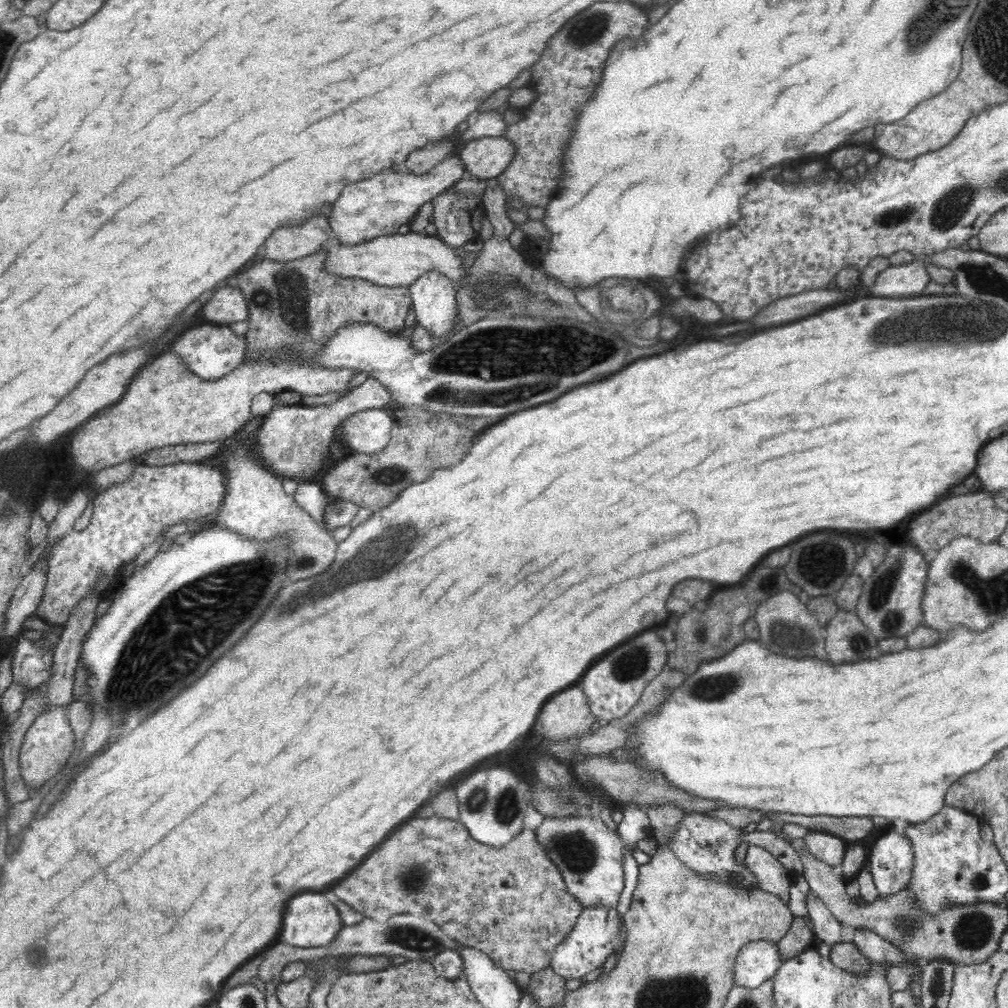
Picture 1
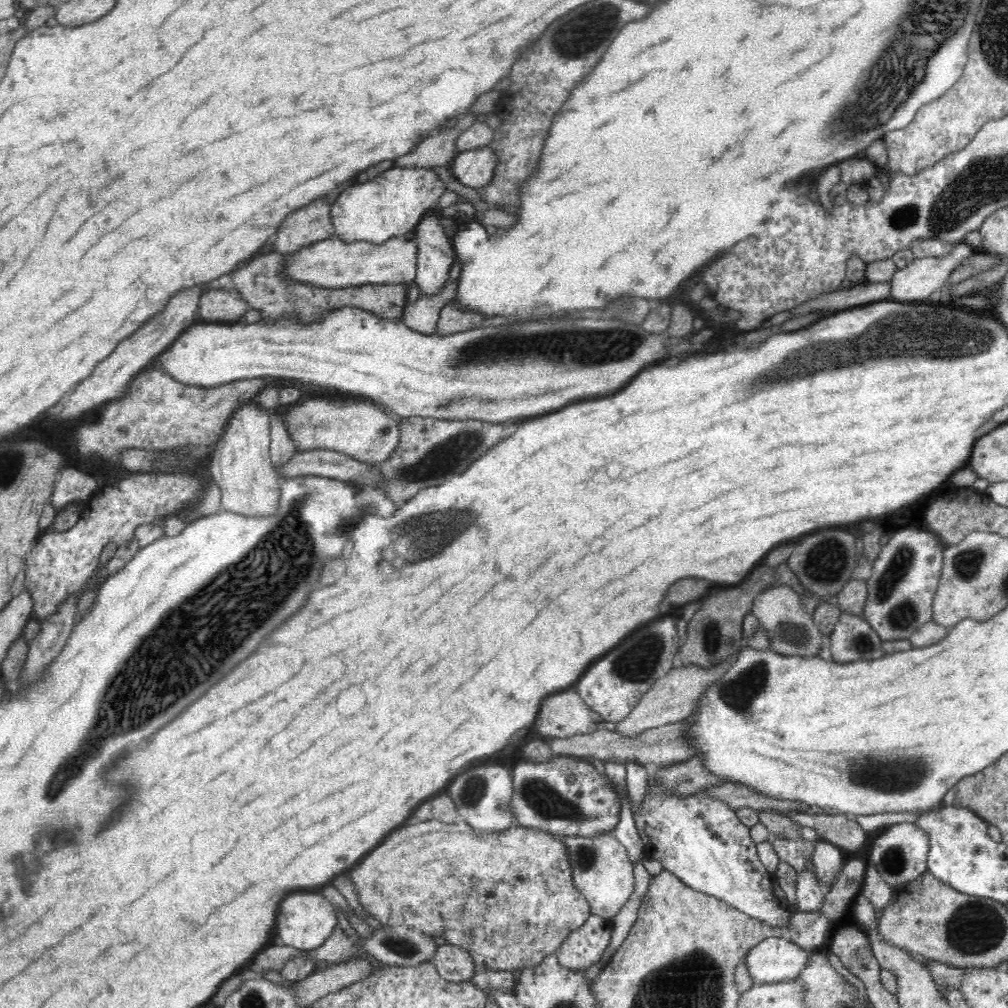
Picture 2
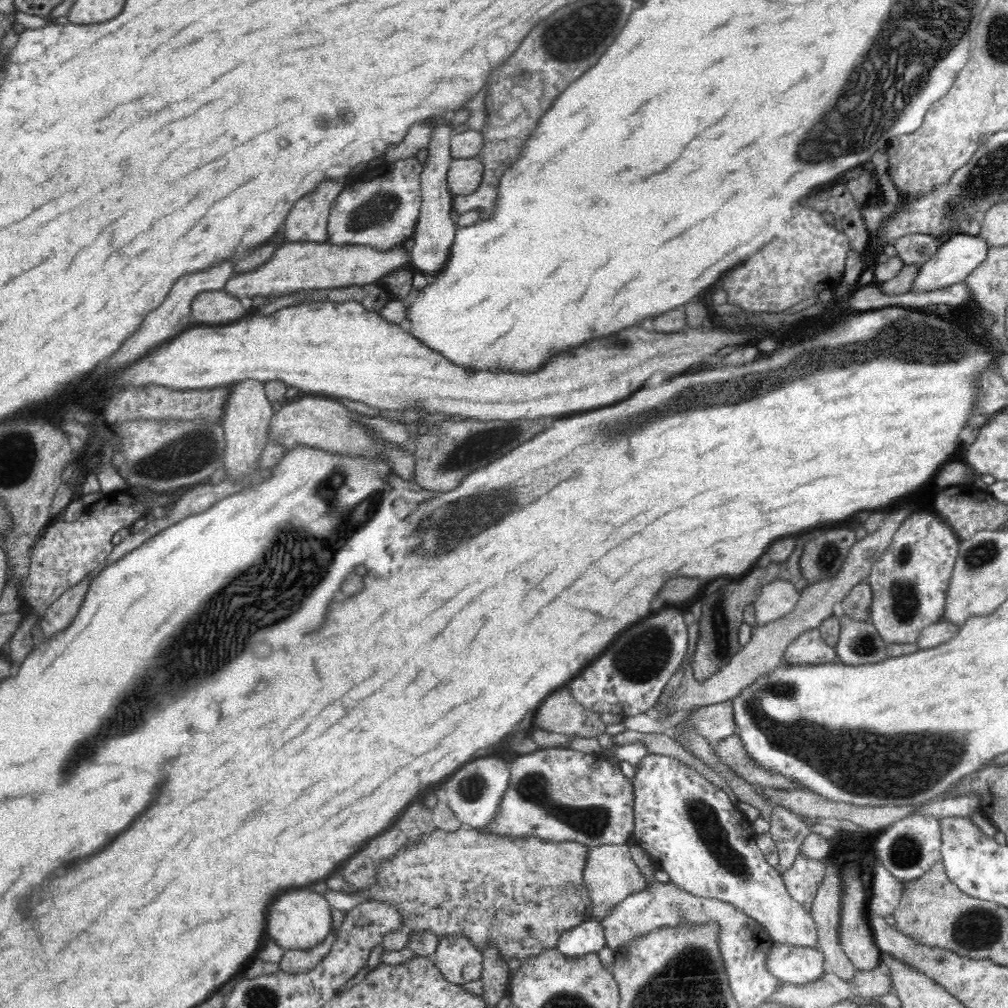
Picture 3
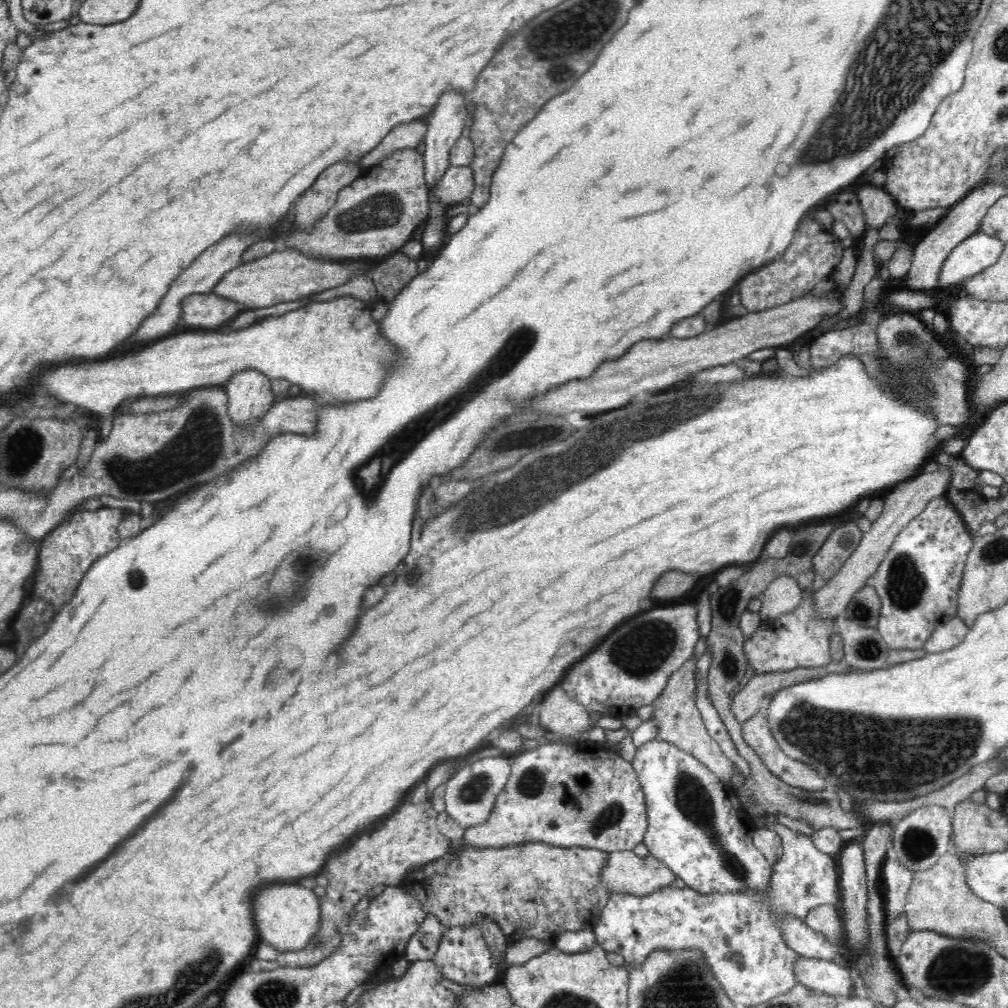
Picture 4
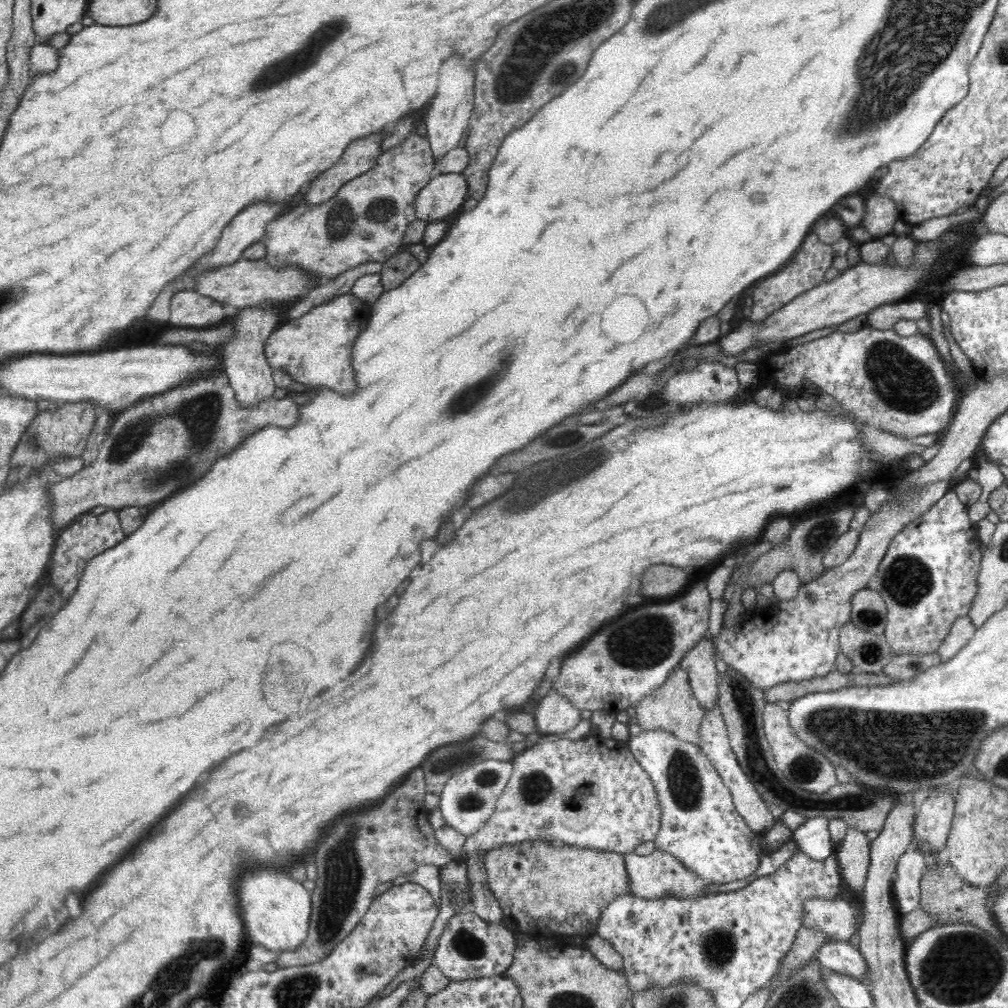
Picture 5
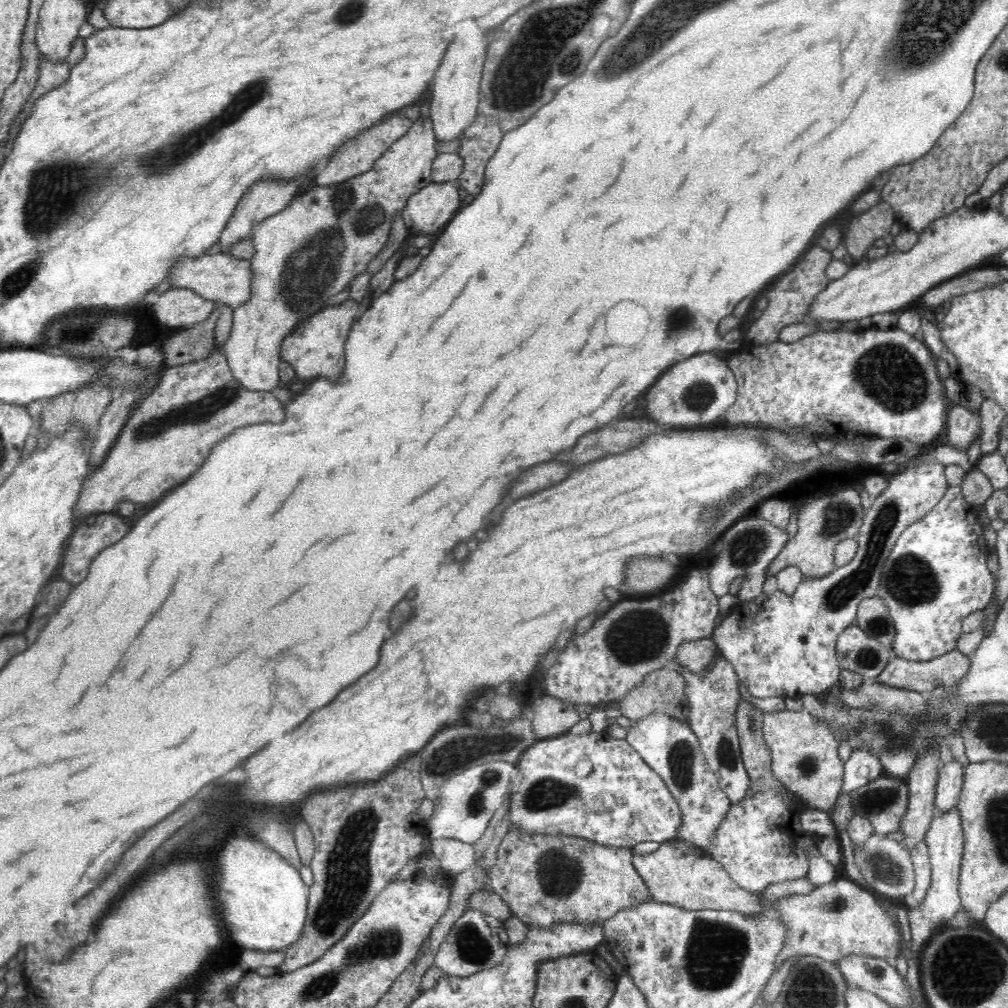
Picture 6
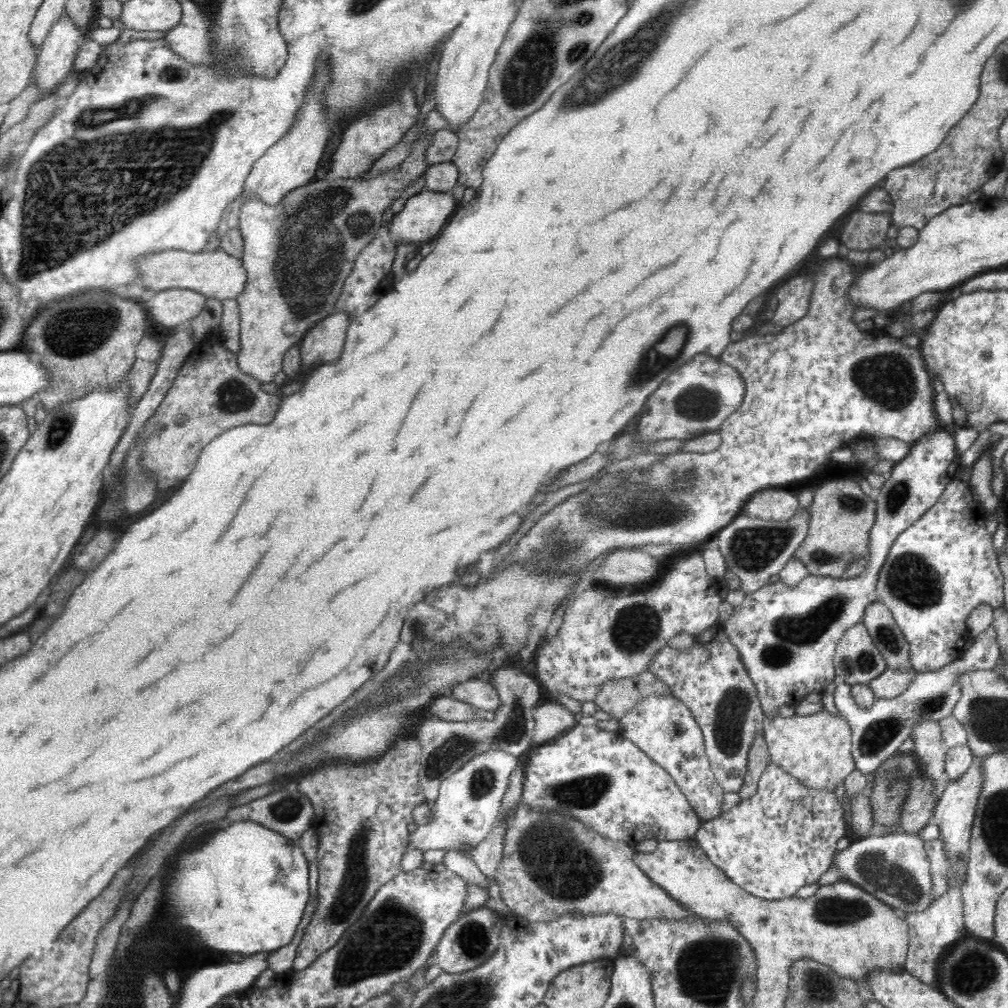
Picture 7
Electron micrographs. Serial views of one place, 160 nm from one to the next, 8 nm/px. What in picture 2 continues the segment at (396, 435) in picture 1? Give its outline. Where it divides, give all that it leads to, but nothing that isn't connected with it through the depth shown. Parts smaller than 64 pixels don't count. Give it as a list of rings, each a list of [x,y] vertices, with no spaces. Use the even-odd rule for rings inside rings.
[[[422,416],[402,417],[397,423],[400,440],[395,451],[382,462],[371,465],[384,479],[382,486],[372,490],[384,492],[397,506],[412,498],[422,488],[435,487],[444,480],[462,474],[478,456],[496,442],[518,430],[522,420],[506,420],[502,424],[486,424],[482,420],[440,420]]]

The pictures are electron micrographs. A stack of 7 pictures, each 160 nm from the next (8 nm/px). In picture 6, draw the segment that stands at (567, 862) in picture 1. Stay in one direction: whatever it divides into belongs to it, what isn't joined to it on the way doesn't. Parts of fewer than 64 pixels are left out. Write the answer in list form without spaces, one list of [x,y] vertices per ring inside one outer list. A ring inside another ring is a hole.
[[[671,839],[661,844],[658,850],[645,856],[633,856],[632,863],[638,875],[644,879],[650,899],[662,904],[672,904],[690,911],[728,910],[755,916],[766,910],[762,897],[743,890],[727,874],[727,871],[708,852]]]

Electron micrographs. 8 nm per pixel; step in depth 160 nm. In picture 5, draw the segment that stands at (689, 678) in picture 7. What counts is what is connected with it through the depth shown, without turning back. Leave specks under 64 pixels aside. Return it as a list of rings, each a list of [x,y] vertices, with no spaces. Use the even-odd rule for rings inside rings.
[[[716,702],[716,706],[712,706],[712,710],[702,707],[702,711],[704,711],[704,718],[702,718],[702,724],[700,724],[700,747],[714,765],[714,768],[718,771],[724,784],[730,789],[736,810],[747,822],[748,827],[756,833],[770,831],[774,827],[774,824],[776,824],[776,818],[774,818],[772,812],[768,810],[763,798],[756,792],[754,785],[752,785],[750,779],[740,766],[737,756],[730,746],[726,725],[719,705]]]

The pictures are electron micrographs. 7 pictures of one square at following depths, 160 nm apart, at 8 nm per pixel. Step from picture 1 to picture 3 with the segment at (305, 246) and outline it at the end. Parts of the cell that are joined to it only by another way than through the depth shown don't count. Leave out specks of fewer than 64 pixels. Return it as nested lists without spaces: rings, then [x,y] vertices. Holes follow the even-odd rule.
[[[326,180],[310,196],[304,196],[294,204],[284,222],[284,234],[288,242],[328,243],[329,211],[334,198],[342,192],[342,182]]]

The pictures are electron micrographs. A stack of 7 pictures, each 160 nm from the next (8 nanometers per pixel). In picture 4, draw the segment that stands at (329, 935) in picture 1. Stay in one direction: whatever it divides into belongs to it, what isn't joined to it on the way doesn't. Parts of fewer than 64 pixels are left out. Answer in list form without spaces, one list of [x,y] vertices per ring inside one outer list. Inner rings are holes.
[[[284,884],[284,886],[270,886],[256,894],[254,900],[254,918],[260,936],[278,948],[284,950],[300,950],[308,946],[312,936],[320,926],[320,898],[313,890],[298,886],[298,884]]]

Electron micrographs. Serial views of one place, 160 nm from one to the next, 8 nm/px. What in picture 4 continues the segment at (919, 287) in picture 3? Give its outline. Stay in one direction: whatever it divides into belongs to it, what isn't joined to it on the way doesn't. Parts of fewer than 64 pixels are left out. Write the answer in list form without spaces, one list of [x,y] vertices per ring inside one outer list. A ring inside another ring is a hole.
[[[979,230],[968,236],[952,249],[938,273],[937,286],[945,287],[960,283],[968,276],[974,276],[992,266],[1005,242]]]

